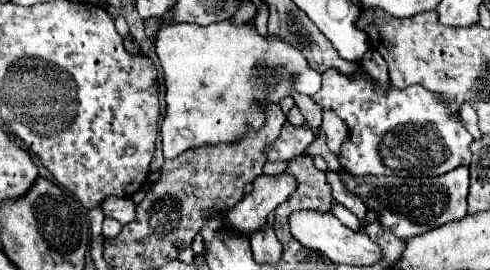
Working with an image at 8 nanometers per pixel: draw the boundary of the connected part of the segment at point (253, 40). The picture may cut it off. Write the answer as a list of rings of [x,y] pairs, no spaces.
[[[227,19],[221,23],[211,23],[207,27],[191,23],[165,25],[155,35],[155,47],[165,73],[165,87],[167,87],[165,93],[167,111],[161,125],[165,159],[173,159],[191,147],[241,141],[251,131],[263,127],[269,103],[279,105],[279,101],[283,97],[291,97],[293,91],[311,97],[321,87],[321,75],[309,65],[309,61],[297,47],[293,47],[285,39],[273,41],[271,35],[261,37],[255,23],[251,21],[237,25],[231,19]]]

